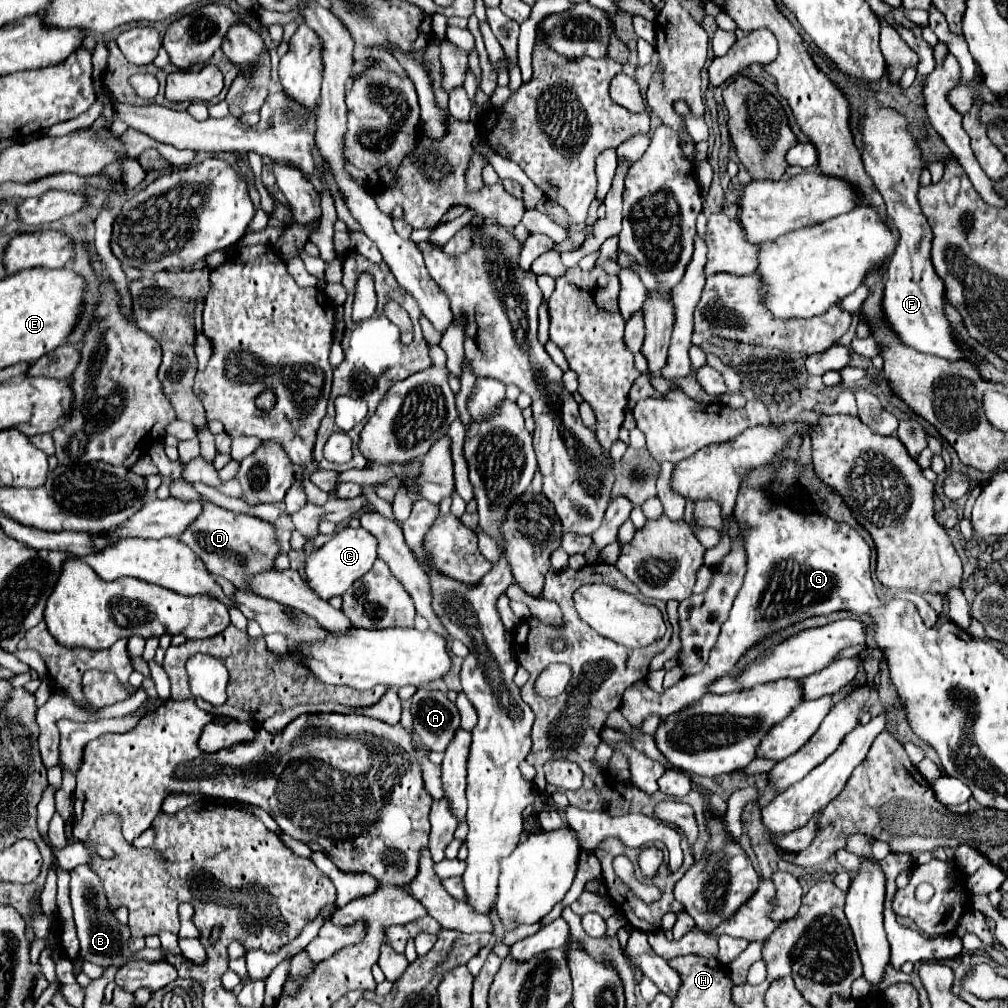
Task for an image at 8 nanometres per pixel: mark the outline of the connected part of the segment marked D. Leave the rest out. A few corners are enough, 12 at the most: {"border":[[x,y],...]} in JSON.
{"border":[[186,480],[170,496],[202,502],[182,532],[212,574],[246,590],[278,554],[274,526],[218,508]]}

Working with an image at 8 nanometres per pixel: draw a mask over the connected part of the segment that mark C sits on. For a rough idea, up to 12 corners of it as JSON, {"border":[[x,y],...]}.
{"border":[[342,528],[304,564],[322,600],[342,596],[376,560],[364,528]]}

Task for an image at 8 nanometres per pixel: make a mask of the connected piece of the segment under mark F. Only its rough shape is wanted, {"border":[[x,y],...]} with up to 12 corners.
{"border":[[902,114],[860,122],[864,168],[900,232],[882,300],[888,326],[958,360],[918,204],[920,148]]}

